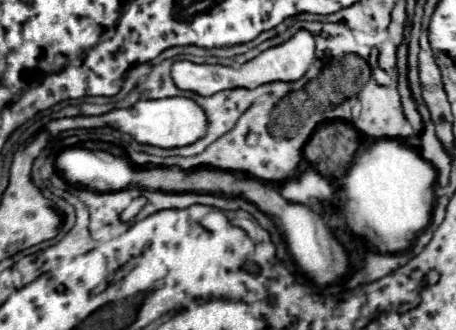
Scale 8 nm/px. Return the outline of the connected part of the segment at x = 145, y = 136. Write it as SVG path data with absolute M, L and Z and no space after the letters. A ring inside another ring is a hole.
M162 98L162 100L138 100L130 108L114 108L100 116L78 116L78 126L84 128L98 128L98 126L112 126L124 134L130 134L140 144L150 144L158 148L178 148L194 144L204 136L206 118L204 110L196 106L190 98Z

